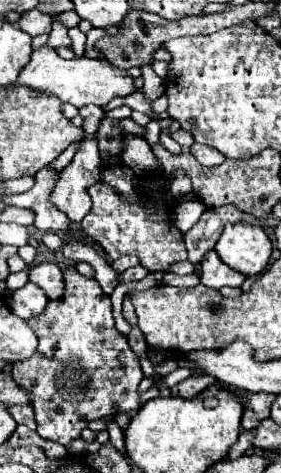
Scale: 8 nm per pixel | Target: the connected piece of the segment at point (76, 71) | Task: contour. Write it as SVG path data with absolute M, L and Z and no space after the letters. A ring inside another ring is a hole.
M48 47L32 51L32 59L20 71L16 83L26 85L42 95L58 97L60 101L72 103L76 107L82 107L88 103L106 105L114 97L126 97L136 89L132 77L124 75L122 69L116 69L108 61L96 61L96 59L88 59L88 57L78 57L72 61L66 61L54 49L48 49Z

